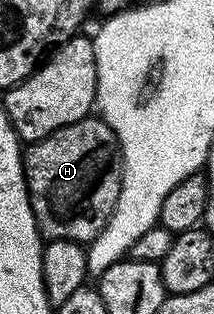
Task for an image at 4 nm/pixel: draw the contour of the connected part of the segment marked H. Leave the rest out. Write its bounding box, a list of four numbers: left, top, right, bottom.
[21,116,121,244]

